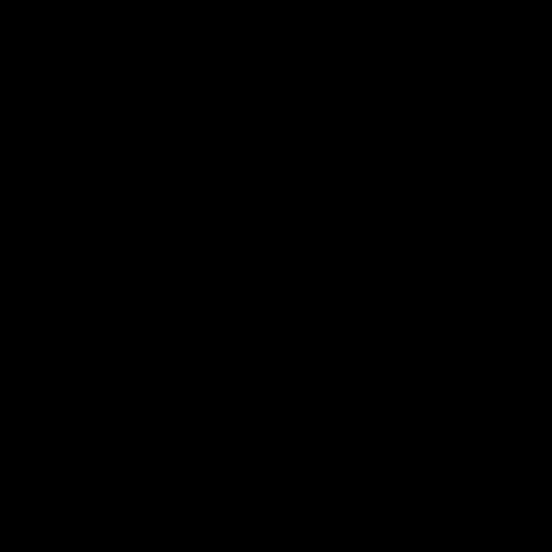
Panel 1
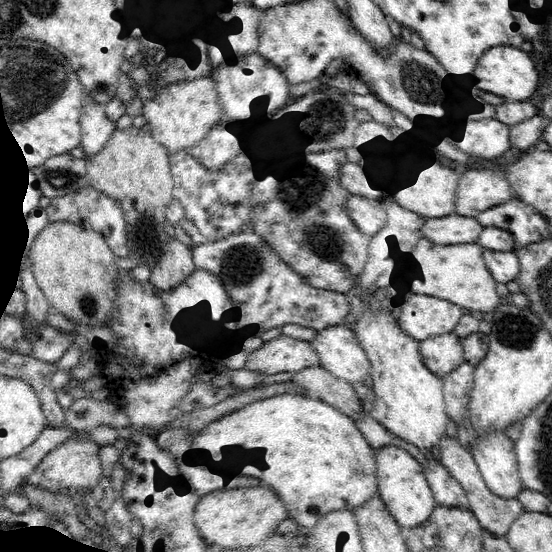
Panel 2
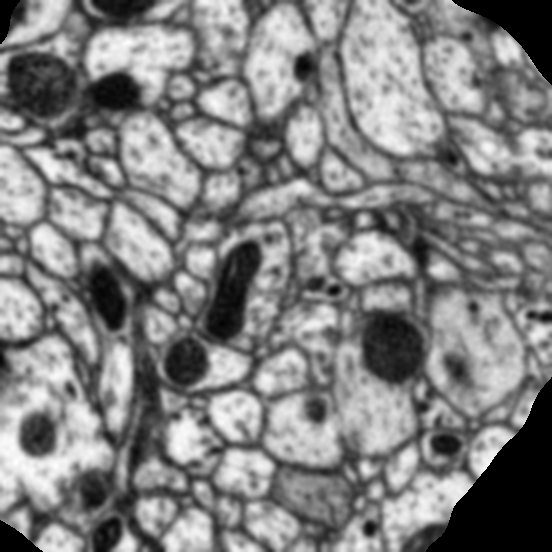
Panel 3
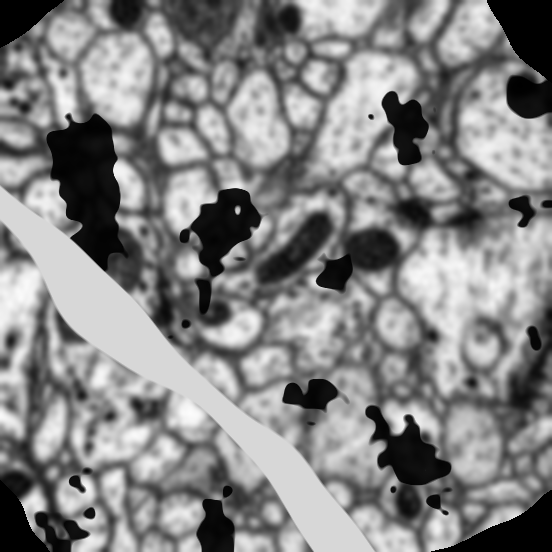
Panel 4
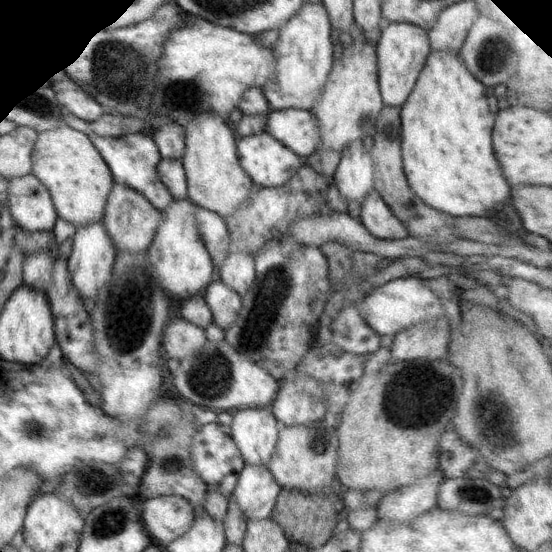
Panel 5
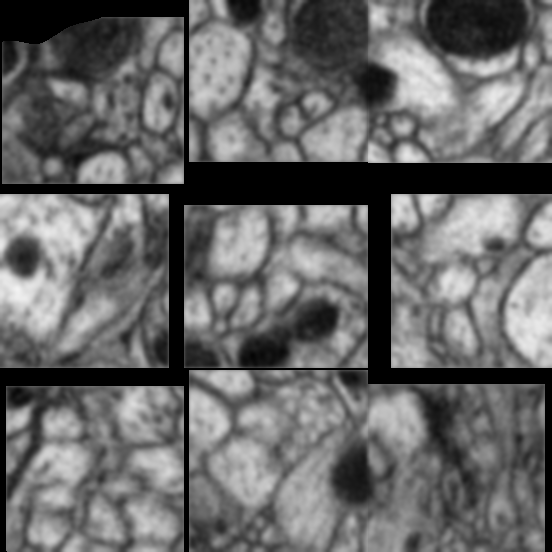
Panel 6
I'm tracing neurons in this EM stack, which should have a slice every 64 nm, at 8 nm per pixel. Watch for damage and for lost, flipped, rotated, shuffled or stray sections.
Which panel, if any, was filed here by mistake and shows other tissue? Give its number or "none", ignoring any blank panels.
none

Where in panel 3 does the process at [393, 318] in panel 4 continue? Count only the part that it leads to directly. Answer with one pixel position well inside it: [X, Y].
[396, 295]

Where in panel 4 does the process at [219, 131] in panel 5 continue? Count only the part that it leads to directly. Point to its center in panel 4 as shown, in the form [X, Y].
[262, 133]

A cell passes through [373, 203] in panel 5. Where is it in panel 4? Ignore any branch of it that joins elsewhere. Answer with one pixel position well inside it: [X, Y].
[428, 178]

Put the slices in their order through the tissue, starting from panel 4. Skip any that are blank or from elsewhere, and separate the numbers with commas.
4, 2, 6, 3, 5

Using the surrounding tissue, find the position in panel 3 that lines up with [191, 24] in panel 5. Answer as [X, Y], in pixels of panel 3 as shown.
[100, 28]

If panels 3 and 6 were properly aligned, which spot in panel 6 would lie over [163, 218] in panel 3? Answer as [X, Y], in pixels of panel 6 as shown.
[288, 224]

